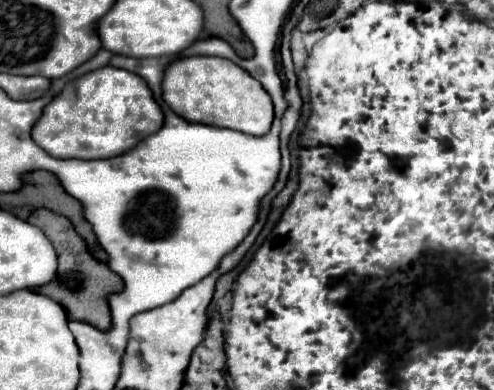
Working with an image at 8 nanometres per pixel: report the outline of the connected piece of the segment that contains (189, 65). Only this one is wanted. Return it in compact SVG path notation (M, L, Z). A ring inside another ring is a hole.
M179 56L161 82L165 104L189 122L231 128L245 134L267 134L273 122L273 102L263 86L235 62L219 56Z

